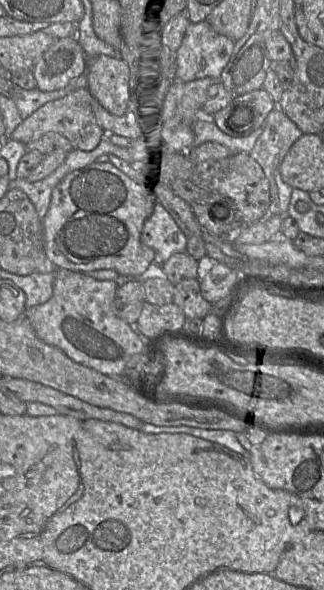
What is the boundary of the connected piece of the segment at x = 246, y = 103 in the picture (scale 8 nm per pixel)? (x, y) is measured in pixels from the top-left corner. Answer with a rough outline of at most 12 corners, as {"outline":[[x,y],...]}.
{"outline":[[261,88],[234,97],[211,119],[227,135],[247,137],[274,106]]}

